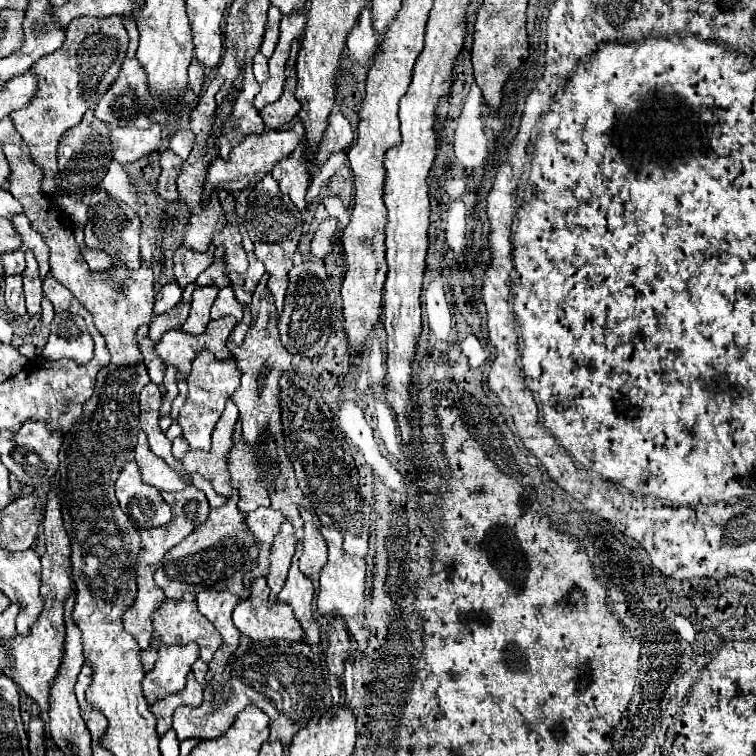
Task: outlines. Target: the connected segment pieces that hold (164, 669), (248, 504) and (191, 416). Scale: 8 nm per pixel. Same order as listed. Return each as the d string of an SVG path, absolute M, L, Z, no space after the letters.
M190 642L186 646L160 646L160 656L152 672L144 676L142 682L142 694L150 704L156 700L162 700L170 694L180 692L186 686L186 674L190 672L190 666L198 658L198 644Z
M236 422L234 428L234 446L228 454L228 470L230 470L230 484L238 492L240 502L238 508L248 514L260 506L270 506L270 498L266 488L260 484L260 472L256 466L256 456L250 446L242 440L242 424Z
M204 350L192 362L192 372L188 376L188 400L180 410L178 424L182 426L182 436L188 440L190 450L210 450L210 434L224 410L226 400L240 386L240 372L234 366L234 360L216 360L212 352Z

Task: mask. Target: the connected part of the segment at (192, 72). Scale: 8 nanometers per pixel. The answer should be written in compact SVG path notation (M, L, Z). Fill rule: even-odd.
M192 60L188 68L188 84L192 86L194 94L198 96L200 90L202 90L202 84L204 84L204 64L200 64L200 60Z

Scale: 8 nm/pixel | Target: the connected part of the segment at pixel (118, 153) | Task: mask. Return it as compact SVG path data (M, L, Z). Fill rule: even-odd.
M152 124L148 130L138 128L114 128L110 134L112 156L120 164L136 162L144 156L150 156L160 148L162 128L160 124Z

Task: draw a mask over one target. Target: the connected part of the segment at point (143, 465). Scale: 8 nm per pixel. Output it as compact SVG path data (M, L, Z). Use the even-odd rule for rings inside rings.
M144 432L138 434L138 444L136 444L134 452L136 452L136 464L142 472L144 484L150 484L150 486L154 486L158 490L166 490L166 492L182 490L186 486L186 482L176 472L172 472L172 468L164 460L160 460L158 456L152 454Z

